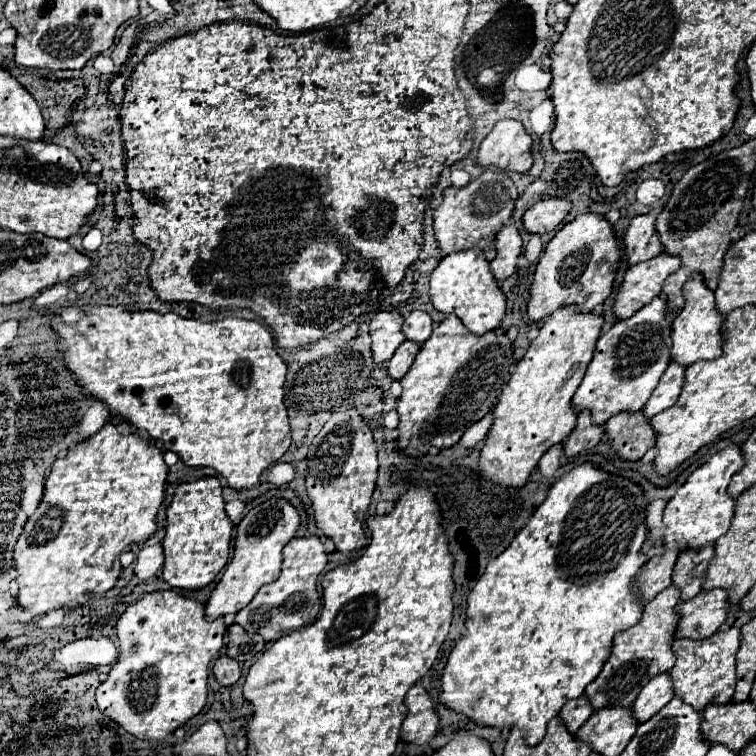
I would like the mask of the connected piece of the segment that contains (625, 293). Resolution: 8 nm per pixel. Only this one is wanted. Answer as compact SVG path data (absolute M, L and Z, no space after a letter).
M661 252L659 256L633 264L617 292L613 312L617 318L629 318L643 306L647 306L655 296L661 294L661 286L669 274L679 270L681 258L675 254Z

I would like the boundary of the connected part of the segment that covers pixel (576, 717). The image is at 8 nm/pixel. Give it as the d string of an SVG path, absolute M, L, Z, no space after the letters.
M583 694L581 698L569 700L569 702L561 708L559 716L565 718L563 722L567 724L567 728L571 728L571 732L577 732L579 726L585 722L585 718L591 716L591 712L593 712L593 706L591 706L589 698Z

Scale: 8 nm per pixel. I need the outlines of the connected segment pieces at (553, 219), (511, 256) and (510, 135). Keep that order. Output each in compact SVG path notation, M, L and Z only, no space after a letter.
M543 198L523 214L523 226L533 234L545 234L557 228L569 210L571 202L567 198Z
M515 224L503 226L497 234L495 246L497 246L497 256L495 260L491 260L491 272L497 280L503 280L515 272L517 260L523 252L523 238L519 228Z
M499 120L481 142L477 152L477 164L527 172L533 164L531 146L533 140L519 120Z

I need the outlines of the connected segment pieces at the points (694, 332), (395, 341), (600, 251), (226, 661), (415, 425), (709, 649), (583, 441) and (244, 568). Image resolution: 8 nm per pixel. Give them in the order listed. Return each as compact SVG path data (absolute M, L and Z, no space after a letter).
M693 274L685 284L685 306L673 320L671 358L683 366L689 366L697 360L719 358L723 346L723 324L725 316L717 310L715 292L705 284L703 274Z
M377 312L371 320L371 348L375 362L387 362L395 350L405 342L405 334L401 330L403 316L399 312Z
M579 214L575 220L557 230L537 264L531 300L527 304L529 318L539 322L565 306L579 306L581 312L591 312L597 304L611 296L619 258L621 250L613 226L599 214Z
M219 656L213 664L213 674L221 686L233 686L241 676L241 664L235 658Z
M455 314L445 316L443 322L435 324L431 338L421 346L413 366L401 378L403 394L397 402L399 448L407 456L421 456L427 446L451 448L457 444L463 432L495 406L513 366L513 342L501 328L473 336Z
M735 626L719 630L703 640L691 638L675 640L673 652L677 656L677 662L671 668L675 696L681 696L681 700L685 700L697 710L703 710L709 702L717 704L729 702L735 692L735 654L739 650L739 640L741 632Z
M581 412L575 430L571 432L571 436L563 444L565 454L567 456L575 456L575 454L579 454L583 450L591 450L593 446L599 444L603 432L605 432L605 428L593 424L589 412Z
M271 496L269 500L251 508L243 516L243 520L237 526L233 558L227 564L225 574L221 576L219 584L215 586L207 602L207 610L205 610L207 620L215 620L227 614L237 614L241 608L245 608L245 604L253 600L253 596L259 592L263 584L275 582L279 578L281 560L283 560L281 550L295 536L299 524L301 524L301 518L297 510L291 506L291 502L277 496Z

